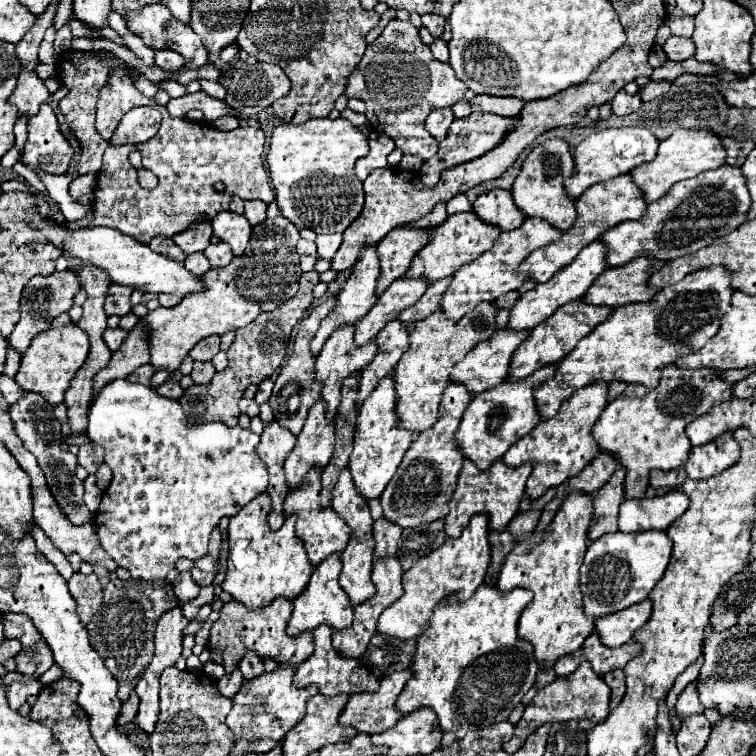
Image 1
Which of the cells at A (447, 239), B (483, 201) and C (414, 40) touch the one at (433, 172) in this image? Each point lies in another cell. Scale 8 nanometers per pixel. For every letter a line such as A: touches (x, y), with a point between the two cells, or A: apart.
A: apart
B: apart
C: touches (434, 155)

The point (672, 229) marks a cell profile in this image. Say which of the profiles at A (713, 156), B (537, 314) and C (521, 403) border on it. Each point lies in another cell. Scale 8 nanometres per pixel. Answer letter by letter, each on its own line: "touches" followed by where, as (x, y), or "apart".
A: touches (686, 179)
B: touches (606, 250)
C: apart

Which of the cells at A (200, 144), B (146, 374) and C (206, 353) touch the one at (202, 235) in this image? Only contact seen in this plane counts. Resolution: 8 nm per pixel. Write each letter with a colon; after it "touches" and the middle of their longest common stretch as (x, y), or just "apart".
A: touches (190, 225)
B: apart
C: apart

